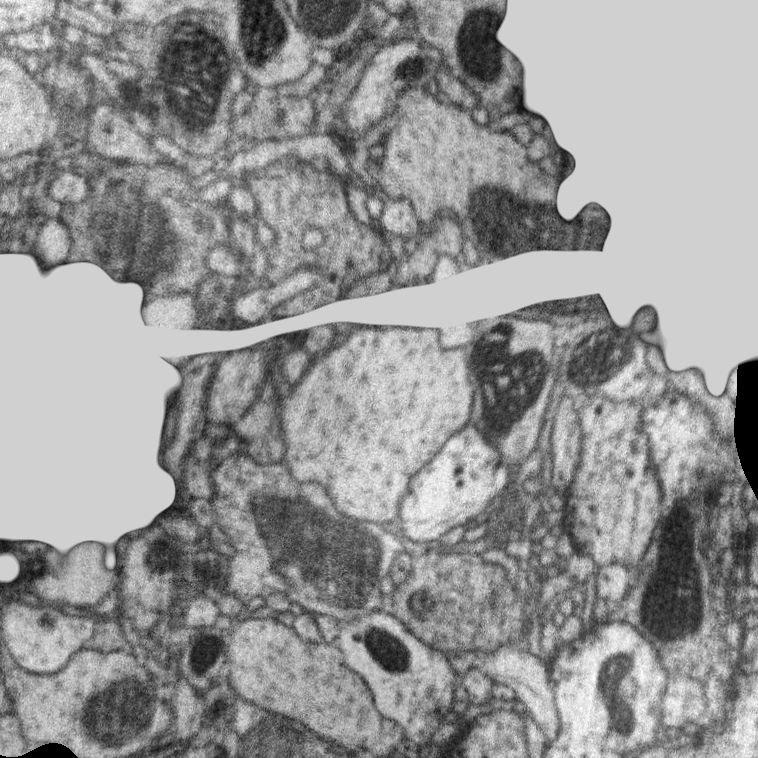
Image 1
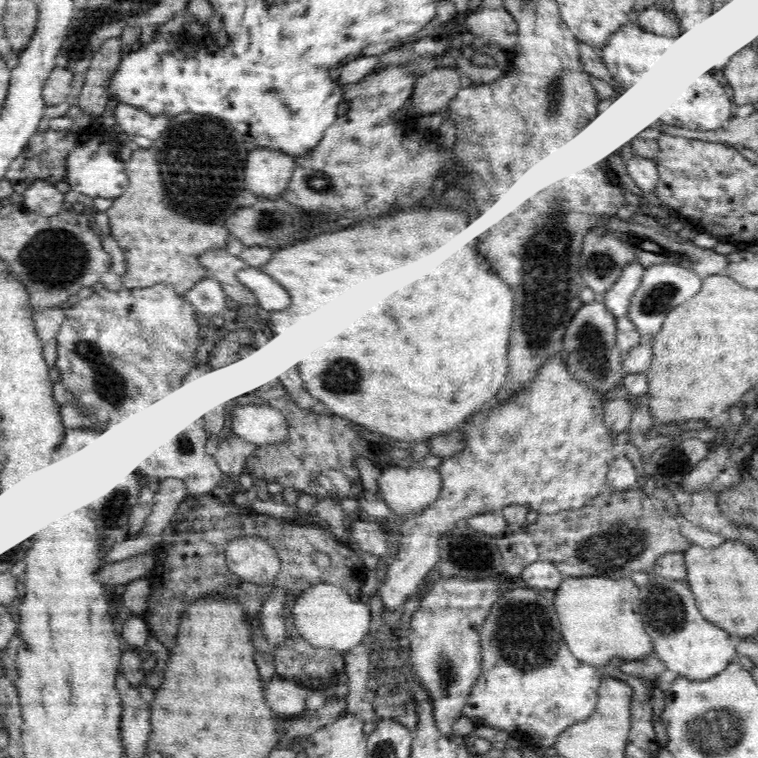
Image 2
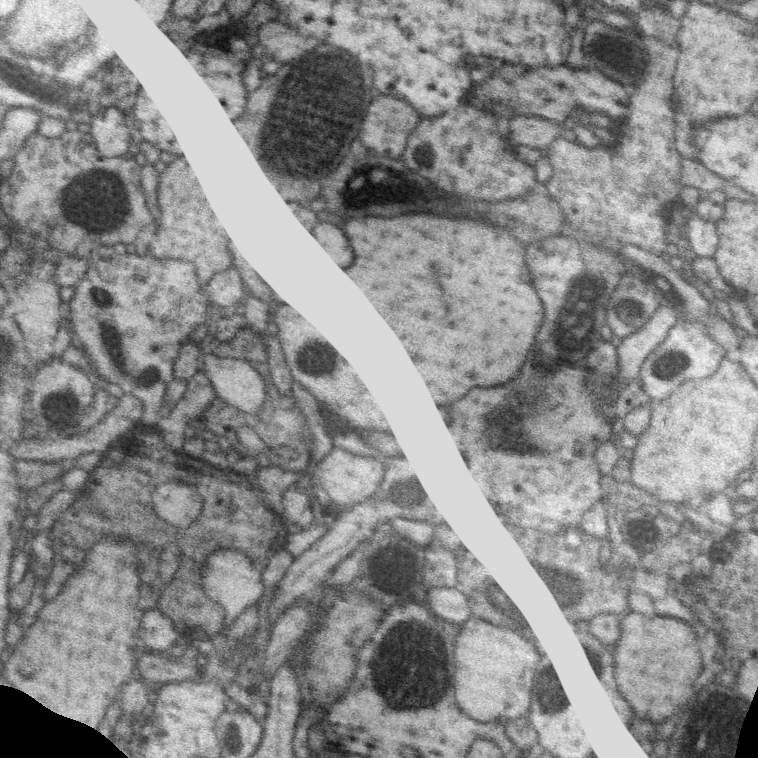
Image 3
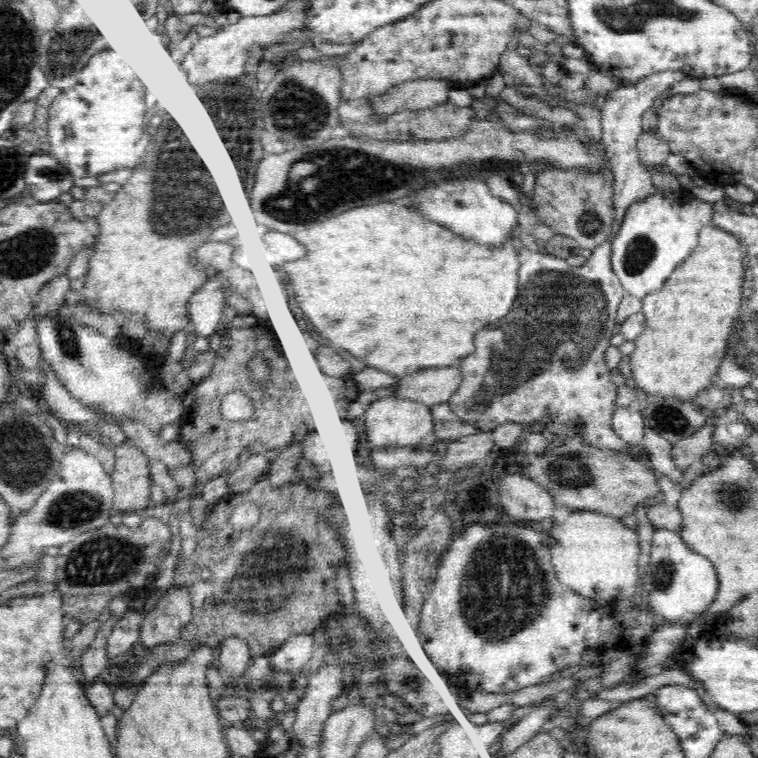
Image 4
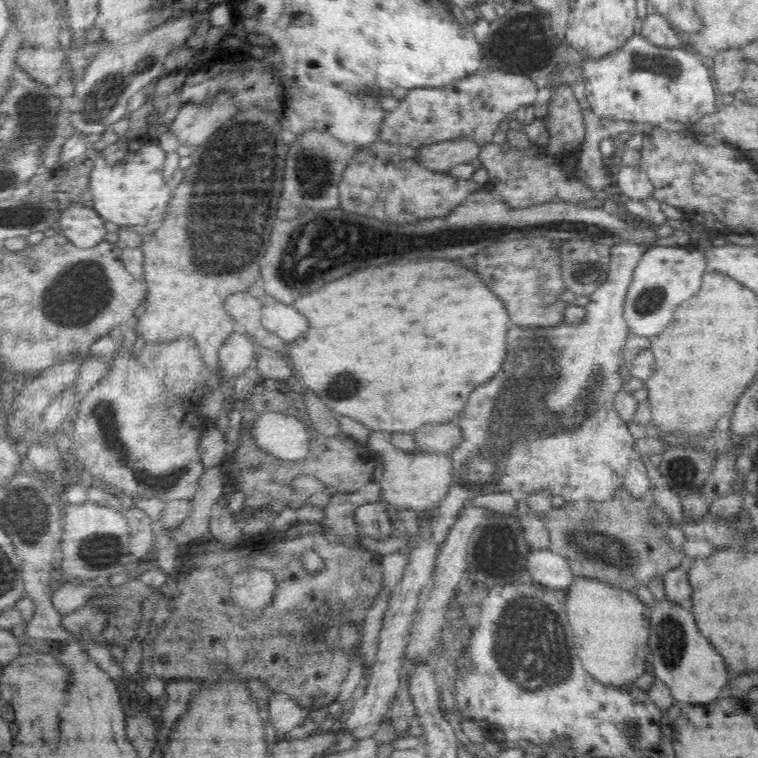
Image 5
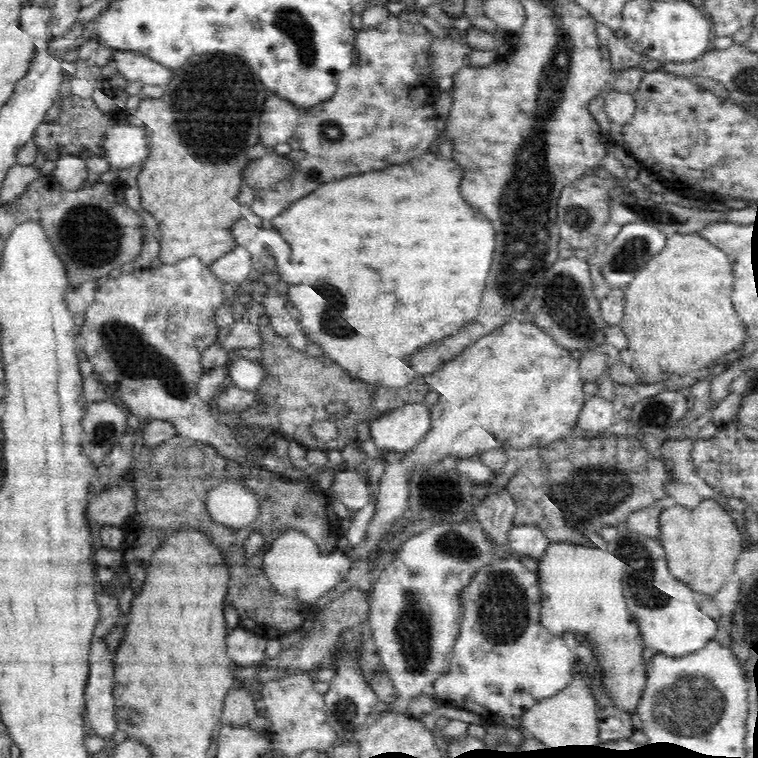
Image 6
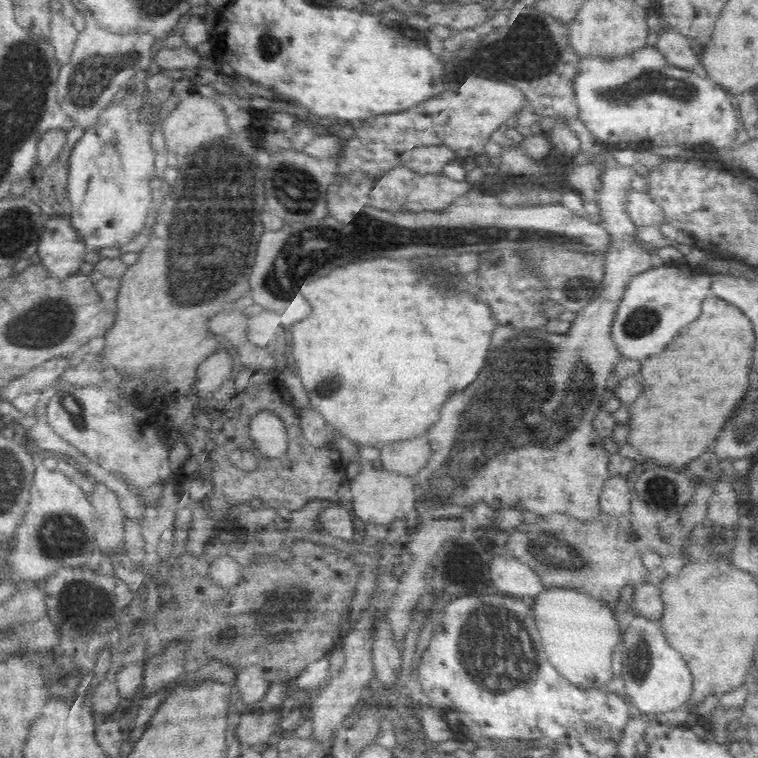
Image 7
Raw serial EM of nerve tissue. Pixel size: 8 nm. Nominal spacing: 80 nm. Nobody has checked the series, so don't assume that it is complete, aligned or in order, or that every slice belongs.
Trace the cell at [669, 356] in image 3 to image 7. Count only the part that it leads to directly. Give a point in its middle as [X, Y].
[662, 301]

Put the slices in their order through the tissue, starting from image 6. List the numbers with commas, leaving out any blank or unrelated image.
6, 2, 3, 5, 7, 4, 1

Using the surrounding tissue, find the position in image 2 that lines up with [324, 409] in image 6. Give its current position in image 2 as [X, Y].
[333, 457]

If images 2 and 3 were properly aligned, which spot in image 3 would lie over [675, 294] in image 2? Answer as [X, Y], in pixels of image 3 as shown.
[690, 364]

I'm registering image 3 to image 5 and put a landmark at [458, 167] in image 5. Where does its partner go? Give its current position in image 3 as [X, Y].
[525, 152]

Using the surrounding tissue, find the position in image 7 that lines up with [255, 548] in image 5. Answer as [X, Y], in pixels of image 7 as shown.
[233, 531]

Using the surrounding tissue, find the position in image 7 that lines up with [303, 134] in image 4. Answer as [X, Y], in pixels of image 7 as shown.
[298, 209]

